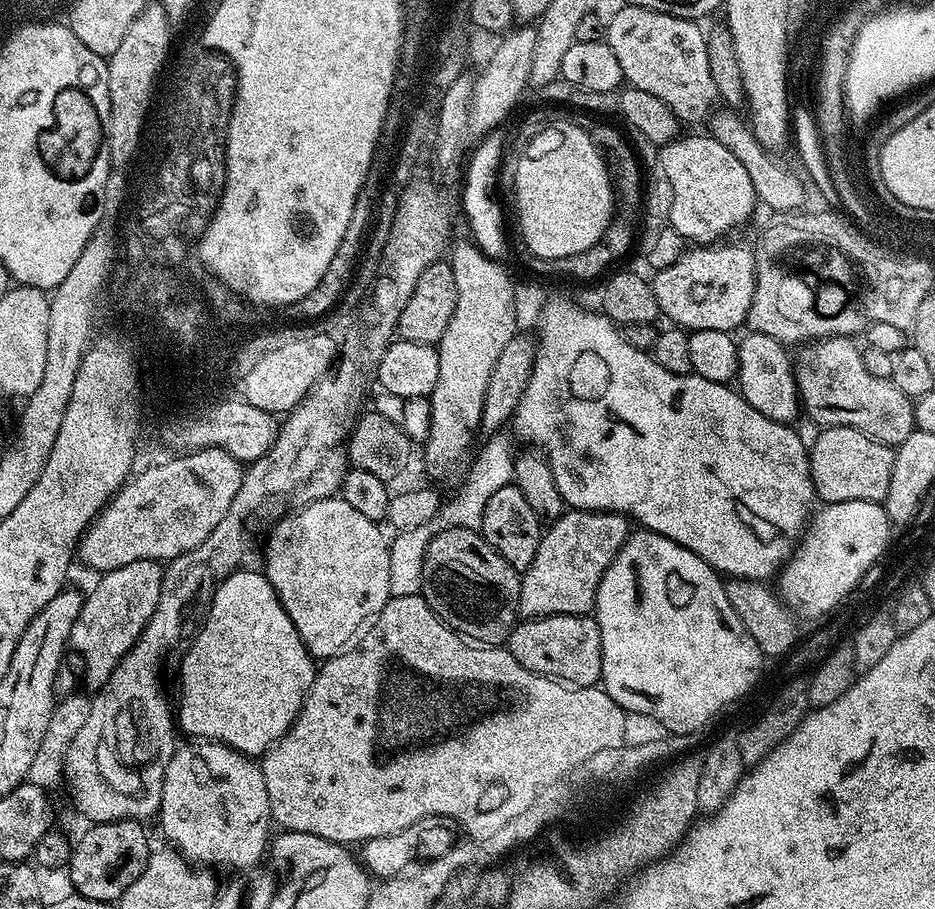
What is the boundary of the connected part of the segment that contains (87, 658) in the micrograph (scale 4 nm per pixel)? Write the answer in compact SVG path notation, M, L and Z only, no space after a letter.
M138 560L130 562L126 566L119 566L99 577L100 581L92 588L92 593L84 596L84 606L78 618L70 630L68 643L71 651L80 655L84 663L84 684L91 690L103 689L107 684L110 674L118 666L118 662L136 644L137 638L144 632L150 618L157 609L160 601L163 586L165 567L157 560Z

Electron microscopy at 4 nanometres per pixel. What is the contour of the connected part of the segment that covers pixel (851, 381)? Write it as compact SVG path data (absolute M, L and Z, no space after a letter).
M828 336L825 340L813 340L795 349L794 359L792 362L792 373L796 379L796 392L800 395L803 415L805 417L808 415L809 418L816 423L816 426L827 426L829 428L853 428L862 434L866 434L870 438L881 440L881 442L886 445L898 445L914 431L914 414L912 413L913 401L909 400L906 394L902 394L902 390L898 390L898 386L894 386L894 382L891 378L877 378L874 374L870 374L870 370L866 370L864 353L859 347L856 349L856 342L855 339L847 336Z

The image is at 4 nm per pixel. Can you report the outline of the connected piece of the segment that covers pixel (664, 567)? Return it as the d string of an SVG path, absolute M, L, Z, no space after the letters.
M636 530L629 535L628 541L618 550L614 562L602 574L602 582L598 582L598 594L596 595L596 606L594 615L598 622L598 630L602 634L602 674L600 684L614 702L624 709L625 713L634 715L646 714L650 718L656 718L672 734L685 734L684 732L696 732L715 712L723 710L727 704L732 704L735 700L740 700L756 683L760 680L760 671L764 668L766 657L761 652L758 642L750 638L750 630L742 626L742 618L734 614L734 606L730 606L730 598L724 589L725 581L721 573L715 572L709 564L702 562L698 554L686 550L686 546L678 546L678 542L670 542L657 532L647 530Z

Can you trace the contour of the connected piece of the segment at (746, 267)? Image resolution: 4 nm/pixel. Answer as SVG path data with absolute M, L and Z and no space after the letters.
M717 242L703 246L692 246L680 253L680 257L670 266L659 269L650 283L654 298L658 298L661 317L675 327L688 332L698 330L722 330L735 333L739 324L743 325L748 318L750 302L756 289L756 253L744 244Z

